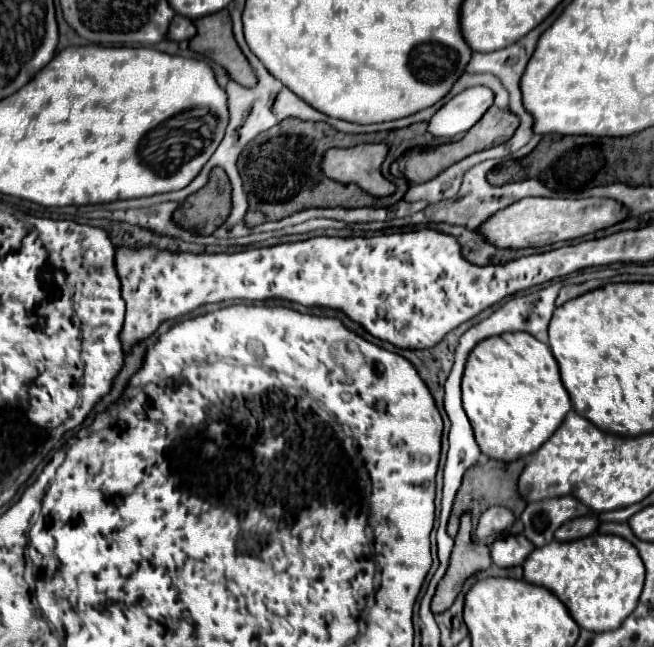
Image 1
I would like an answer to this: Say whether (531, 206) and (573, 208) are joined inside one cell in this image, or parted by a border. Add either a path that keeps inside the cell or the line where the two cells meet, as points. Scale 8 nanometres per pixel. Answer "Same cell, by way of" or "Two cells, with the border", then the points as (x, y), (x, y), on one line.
Same cell, by way of (552, 207)

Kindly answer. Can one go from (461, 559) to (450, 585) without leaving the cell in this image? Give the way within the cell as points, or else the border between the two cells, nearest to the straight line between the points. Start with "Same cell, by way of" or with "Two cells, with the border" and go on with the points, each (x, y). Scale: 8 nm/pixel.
Same cell, by way of (454, 572)

